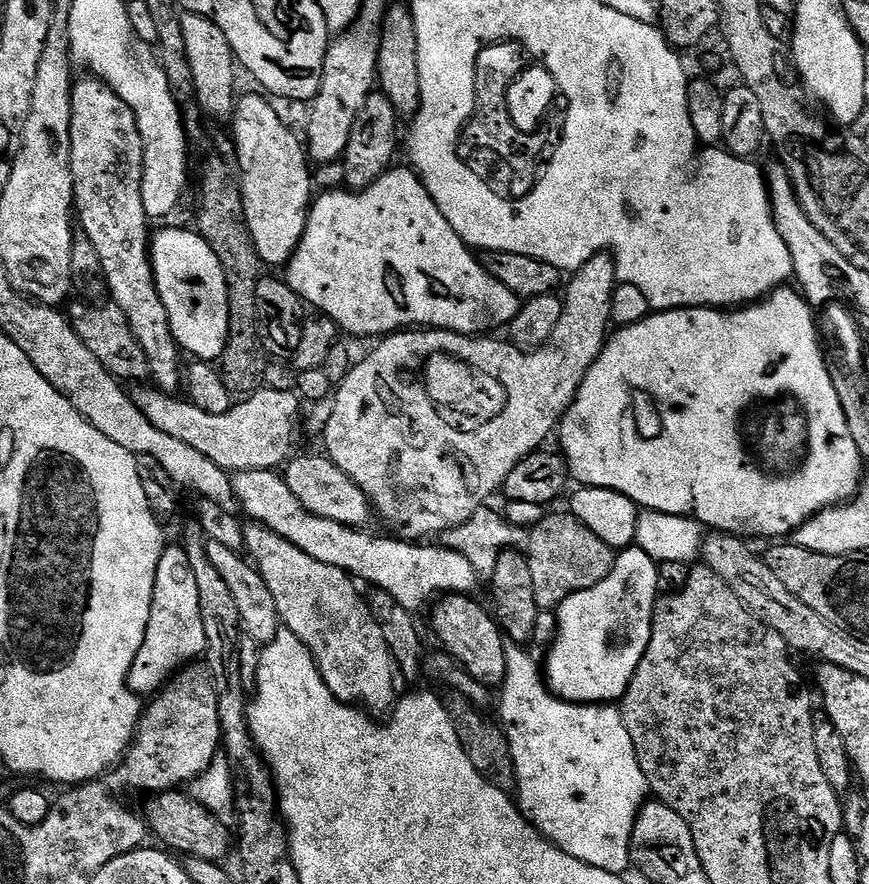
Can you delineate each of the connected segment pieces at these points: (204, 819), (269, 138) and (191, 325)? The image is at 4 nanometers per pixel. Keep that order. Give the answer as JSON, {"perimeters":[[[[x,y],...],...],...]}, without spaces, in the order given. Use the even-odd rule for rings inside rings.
{"perimeters":[[[[173,790],[161,792],[147,797],[142,807],[142,815],[153,837],[161,840],[159,843],[165,849],[193,860],[223,861],[228,847],[233,847],[234,840],[228,837],[228,828],[223,824],[221,817],[206,806],[202,806],[187,791]]],[[[241,95],[236,102],[236,111],[232,113],[230,129],[232,141],[236,144],[236,157],[240,167],[240,189],[244,203],[246,226],[250,230],[250,238],[256,247],[256,253],[265,265],[287,265],[306,228],[308,209],[314,199],[313,169],[306,155],[305,145],[284,125],[282,117],[267,95]]],[[[164,228],[150,240],[152,273],[156,289],[166,306],[170,330],[176,343],[200,362],[219,361],[226,350],[230,326],[230,302],[226,274],[218,254],[201,238],[199,231],[183,232],[180,228]]]]}

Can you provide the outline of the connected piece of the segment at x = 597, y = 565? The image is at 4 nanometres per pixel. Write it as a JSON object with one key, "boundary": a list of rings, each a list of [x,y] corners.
{"boundary":[[[564,510],[557,516],[545,515],[544,519],[535,524],[528,535],[526,555],[530,562],[530,575],[534,578],[534,598],[541,610],[559,609],[560,604],[570,598],[570,594],[578,594],[582,590],[598,586],[598,582],[602,582],[606,574],[610,574],[617,558],[613,548],[602,542],[601,538],[578,518]]]}

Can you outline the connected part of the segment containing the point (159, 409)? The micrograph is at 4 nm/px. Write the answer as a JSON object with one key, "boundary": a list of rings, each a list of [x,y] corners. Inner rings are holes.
{"boundary":[[[155,386],[137,387],[140,389],[137,392],[133,391],[131,398],[138,406],[138,410],[142,410],[142,414],[146,414],[146,418],[154,426],[158,426],[158,430],[186,442],[186,446],[194,446],[198,454],[210,458],[210,462],[214,462],[225,472],[235,474],[246,470],[266,470],[267,468],[276,470],[293,455],[292,443],[296,440],[296,423],[300,420],[302,401],[295,391],[279,392],[276,388],[268,387],[261,387],[247,398],[241,399],[244,400],[241,404],[240,401],[233,403],[226,412],[207,412],[187,399],[179,400],[181,398],[179,395],[162,392]]]}

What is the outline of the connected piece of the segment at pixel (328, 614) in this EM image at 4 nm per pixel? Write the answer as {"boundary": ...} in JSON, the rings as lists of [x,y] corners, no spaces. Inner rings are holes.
{"boundary":[[[244,524],[244,547],[251,563],[260,571],[260,576],[274,597],[274,606],[280,615],[281,625],[287,631],[298,634],[298,638],[310,650],[328,689],[349,706],[363,706],[372,714],[391,713],[398,699],[398,676],[394,671],[392,651],[382,635],[382,626],[378,626],[374,614],[368,609],[367,599],[362,592],[360,596],[359,590],[356,589],[357,581],[338,566],[326,566],[326,562],[310,558],[310,554],[298,550],[294,542],[282,538],[282,534],[274,534],[274,530],[264,524]]]}

